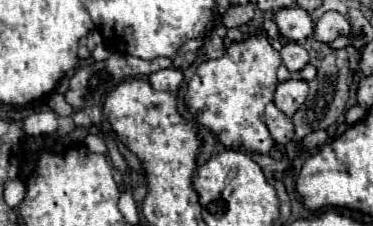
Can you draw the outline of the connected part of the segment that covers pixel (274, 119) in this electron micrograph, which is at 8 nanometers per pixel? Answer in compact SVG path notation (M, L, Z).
M273 102L265 108L265 124L275 142L287 144L293 140L293 122Z

